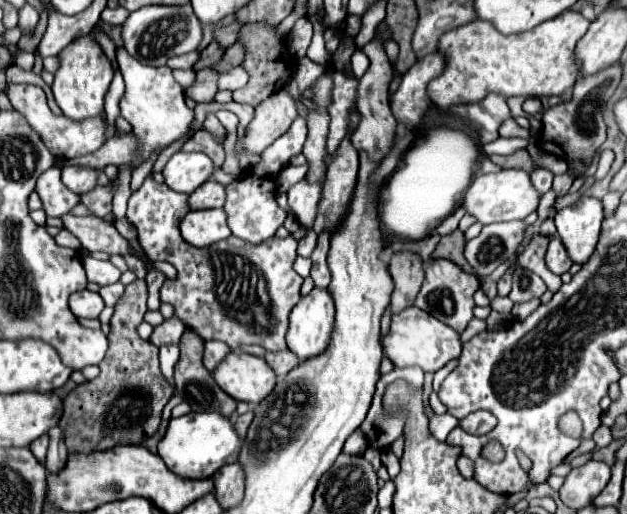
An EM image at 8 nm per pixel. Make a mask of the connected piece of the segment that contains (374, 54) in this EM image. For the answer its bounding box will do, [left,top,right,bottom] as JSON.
[351,22,397,160]

